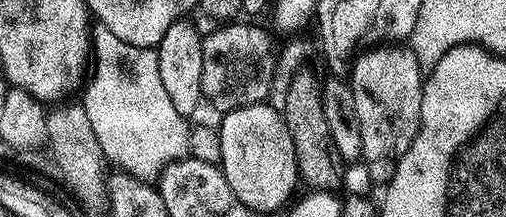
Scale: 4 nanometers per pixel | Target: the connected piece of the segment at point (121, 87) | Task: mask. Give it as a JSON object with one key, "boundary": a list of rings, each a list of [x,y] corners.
{"boundary":[[[95,24],[92,29],[92,67],[93,63],[94,74],[91,77],[89,74],[81,90],[80,104],[84,111],[88,111],[92,131],[96,131],[96,139],[100,139],[103,158],[109,162],[116,161],[120,164],[117,166],[136,177],[154,179],[170,161],[179,161],[187,156],[191,122],[172,107],[172,99],[168,99],[168,91],[164,91],[164,83],[160,83],[158,54],[154,49],[132,47],[132,43],[116,39],[108,27]]]}

